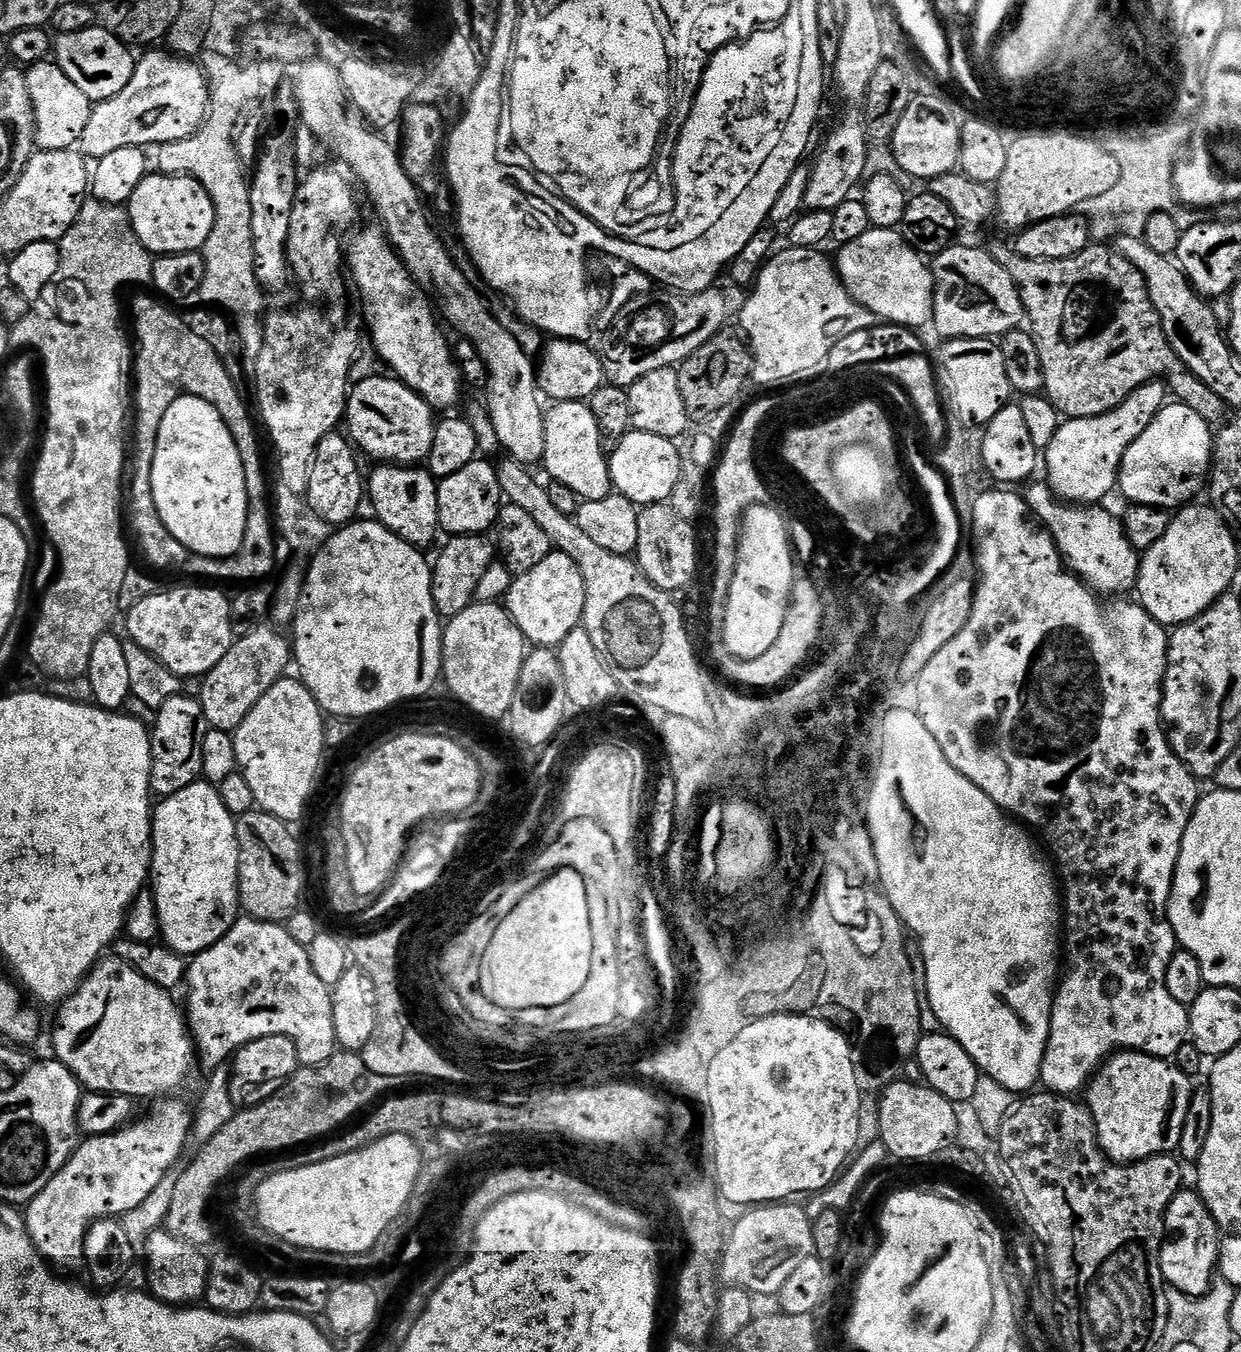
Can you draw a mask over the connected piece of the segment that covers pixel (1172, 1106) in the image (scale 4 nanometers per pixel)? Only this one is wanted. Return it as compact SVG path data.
M1127 1050L1109 1056L1086 1085L1086 1103L1094 1120L1100 1149L1115 1164L1137 1164L1151 1156L1175 1153L1180 1147L1182 1122L1186 1122L1186 1110L1194 1091L1192 1084L1193 1077L1182 1074L1182 1070L1178 1070L1175 1063L1167 1059Z

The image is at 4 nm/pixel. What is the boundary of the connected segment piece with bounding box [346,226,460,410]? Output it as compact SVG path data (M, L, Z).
M375 227L358 233L346 244L346 264L349 269L352 267L352 280L360 291L361 302L364 303L364 320L368 323L372 344L376 347L377 354L392 367L391 375L401 380L406 387L413 388L419 396L423 396L433 410L455 409L452 407L460 400L460 368L452 357L452 348L448 345L447 338L440 333L441 321L438 319L437 309L426 295L425 289L412 279L408 267L401 262L391 240L384 235L383 227Z

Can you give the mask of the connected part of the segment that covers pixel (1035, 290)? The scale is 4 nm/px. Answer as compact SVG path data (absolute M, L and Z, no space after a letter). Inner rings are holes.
M1000 240L987 244L986 251L1015 280L1023 300L1028 331L1034 338L1042 365L1043 393L1061 417L1076 419L1101 416L1117 408L1144 384L1162 379L1173 399L1188 406L1208 425L1219 425L1225 419L1224 400L1174 354L1162 330L1161 318L1150 302L1145 279L1113 247L1096 242L1070 258L1054 260L1022 258L1009 243L1007 245Z

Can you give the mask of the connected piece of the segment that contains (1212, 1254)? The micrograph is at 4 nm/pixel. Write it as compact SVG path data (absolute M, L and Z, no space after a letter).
M1181 1190L1174 1197L1164 1215L1164 1230L1166 1239L1160 1246L1158 1272L1164 1275L1165 1285L1187 1296L1205 1296L1218 1272L1220 1232L1199 1192Z

